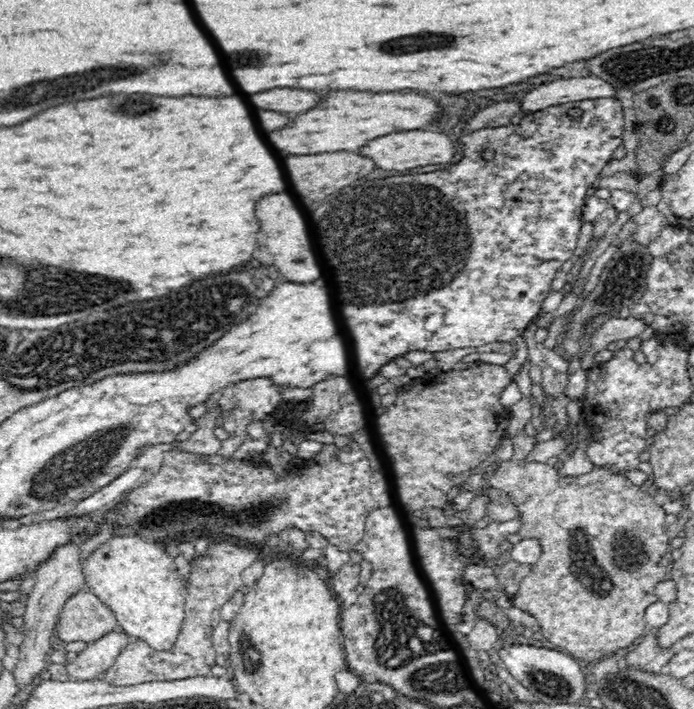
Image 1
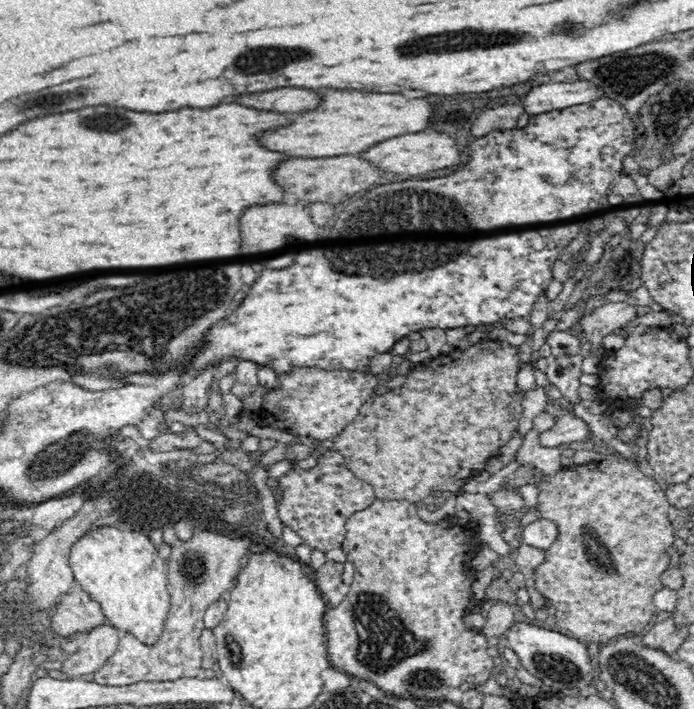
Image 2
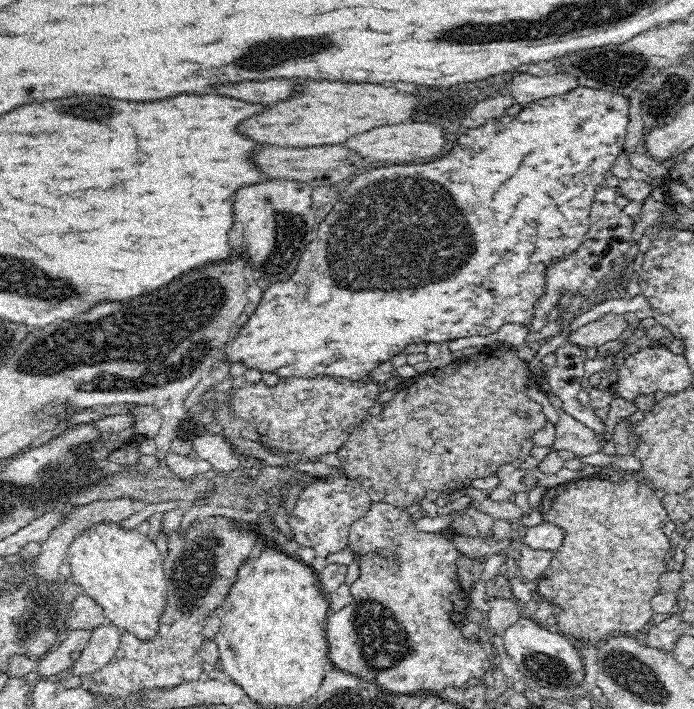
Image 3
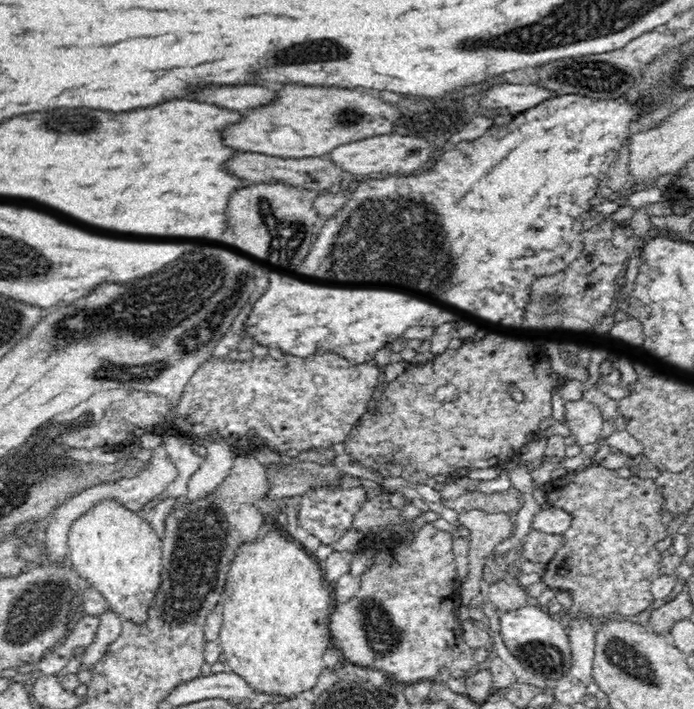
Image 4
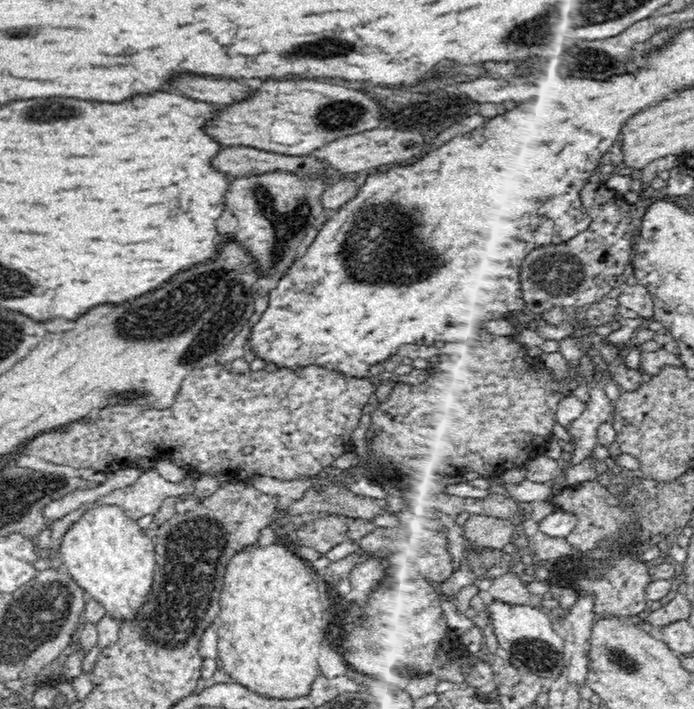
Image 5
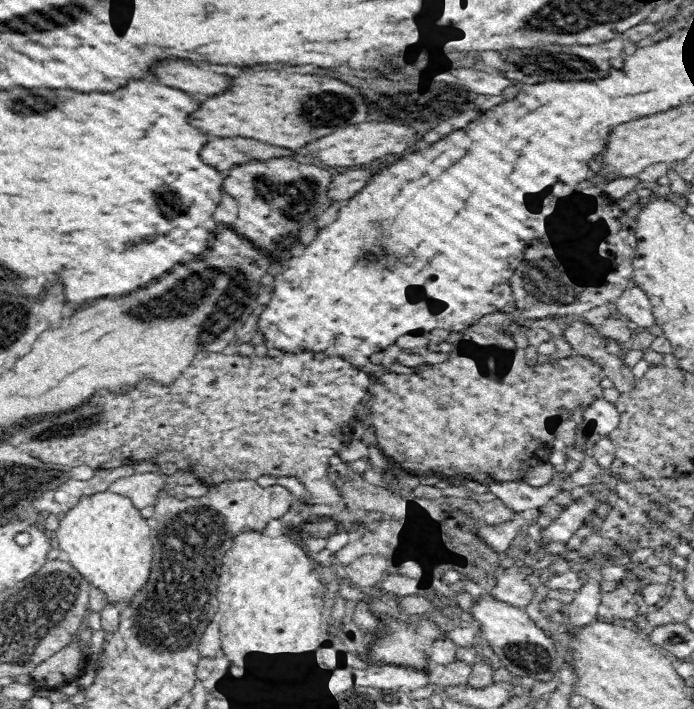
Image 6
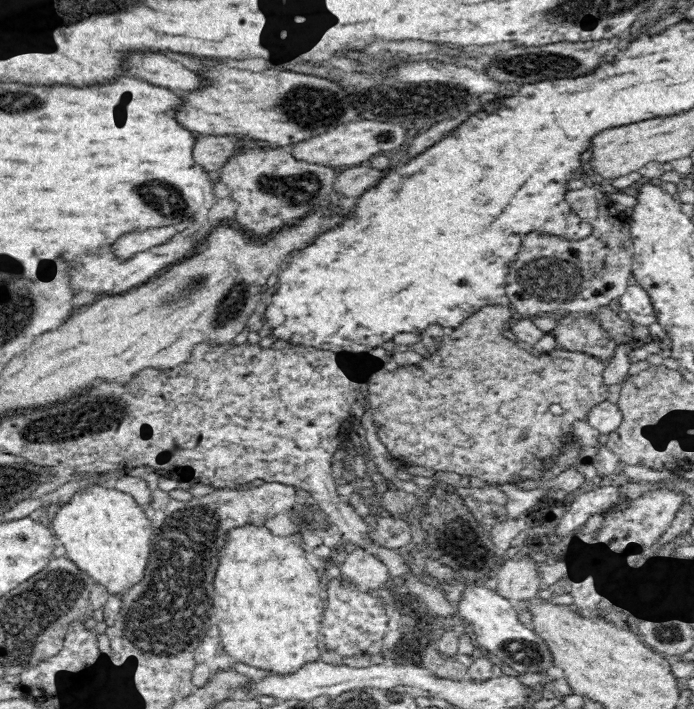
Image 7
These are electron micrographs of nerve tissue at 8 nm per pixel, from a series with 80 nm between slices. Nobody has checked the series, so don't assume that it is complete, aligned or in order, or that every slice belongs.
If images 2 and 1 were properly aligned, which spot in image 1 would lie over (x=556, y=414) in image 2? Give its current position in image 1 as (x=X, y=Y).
(x=546, y=429)

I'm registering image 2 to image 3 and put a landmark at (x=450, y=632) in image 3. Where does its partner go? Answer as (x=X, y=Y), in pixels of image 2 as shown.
(x=449, y=628)

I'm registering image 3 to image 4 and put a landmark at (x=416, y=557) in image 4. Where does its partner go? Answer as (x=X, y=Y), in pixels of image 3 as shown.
(x=414, y=565)

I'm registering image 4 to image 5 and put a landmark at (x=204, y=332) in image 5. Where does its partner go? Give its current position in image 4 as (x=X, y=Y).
(x=209, y=311)

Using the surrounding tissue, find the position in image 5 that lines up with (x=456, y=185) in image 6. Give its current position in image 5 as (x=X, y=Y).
(x=454, y=191)

